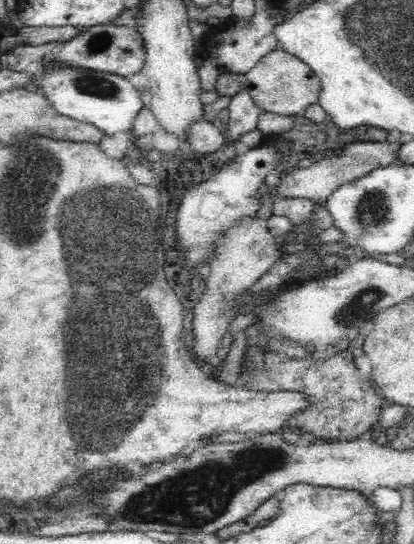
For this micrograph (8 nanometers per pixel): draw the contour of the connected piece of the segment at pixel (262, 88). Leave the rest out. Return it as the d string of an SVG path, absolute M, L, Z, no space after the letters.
M279 49L270 51L261 58L246 74L243 74L242 89L263 112L274 114L294 114L299 116L310 104L316 103L321 92L319 76L304 64L304 61L292 56L292 53Z

